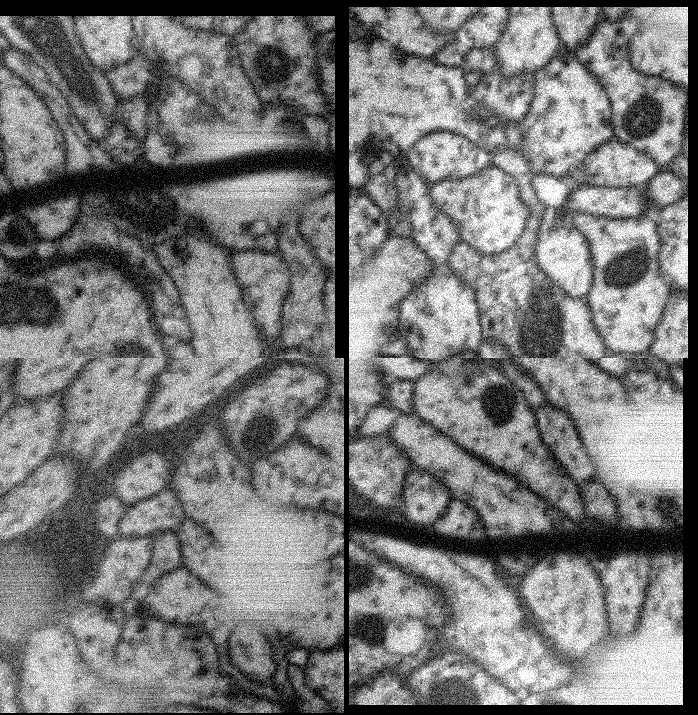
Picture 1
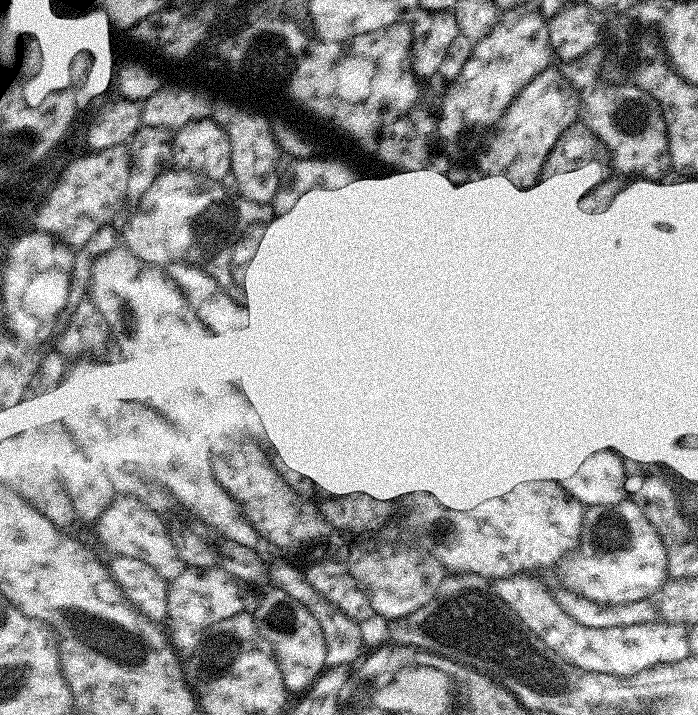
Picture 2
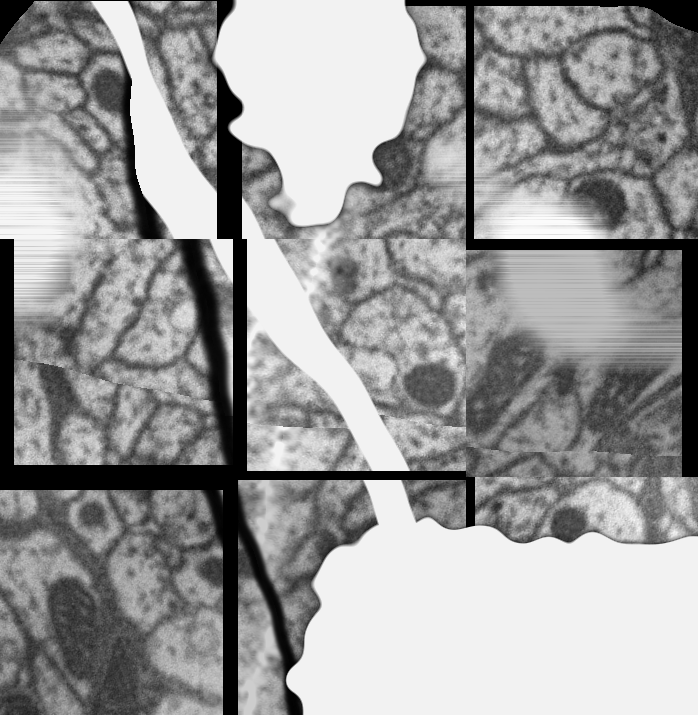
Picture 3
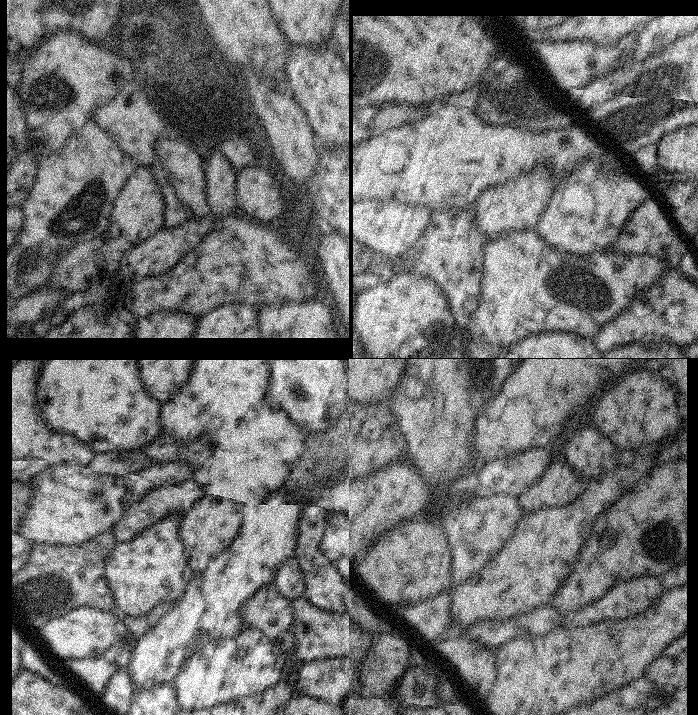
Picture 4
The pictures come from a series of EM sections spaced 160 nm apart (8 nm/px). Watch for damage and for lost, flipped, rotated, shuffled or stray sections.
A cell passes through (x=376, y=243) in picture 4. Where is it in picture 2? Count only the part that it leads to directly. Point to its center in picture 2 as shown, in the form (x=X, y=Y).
(x=626, y=651)

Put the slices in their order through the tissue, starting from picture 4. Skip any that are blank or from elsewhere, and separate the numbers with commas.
4, 1, 2, 3

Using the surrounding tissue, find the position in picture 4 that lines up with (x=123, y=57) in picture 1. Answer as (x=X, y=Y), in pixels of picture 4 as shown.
(x=657, y=163)

